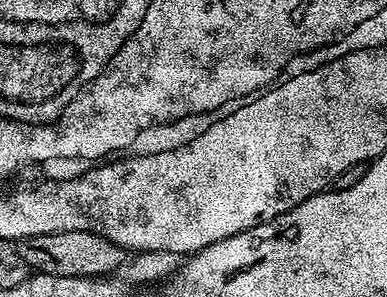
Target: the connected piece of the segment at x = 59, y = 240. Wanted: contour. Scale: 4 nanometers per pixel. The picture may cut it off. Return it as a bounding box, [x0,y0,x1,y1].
[16,231,127,279]

